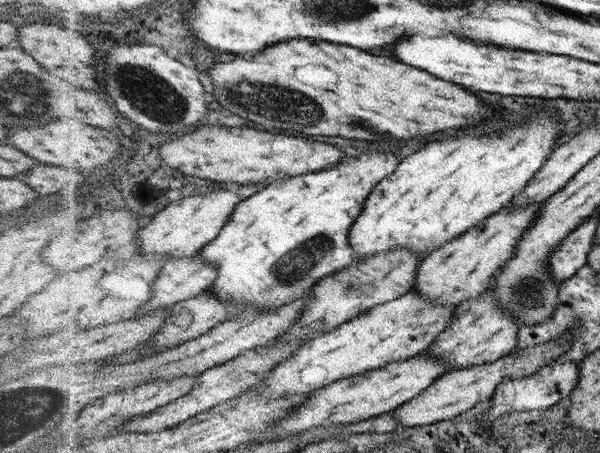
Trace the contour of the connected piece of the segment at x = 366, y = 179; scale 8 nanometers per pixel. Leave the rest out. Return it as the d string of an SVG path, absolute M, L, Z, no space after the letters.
M375 150L361 152L355 157L346 155L333 168L275 182L255 196L241 201L216 241L198 253L200 260L218 268L219 278L211 289L226 300L264 308L280 308L306 297L316 282L355 262L351 244L352 225L364 209L364 202L373 187L389 176L402 158L399 154L383 154Z

